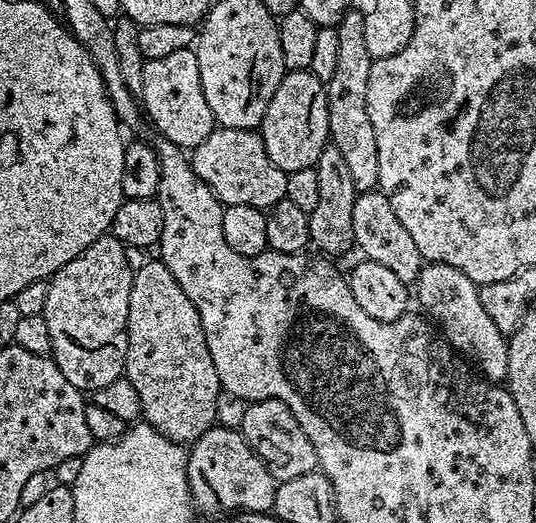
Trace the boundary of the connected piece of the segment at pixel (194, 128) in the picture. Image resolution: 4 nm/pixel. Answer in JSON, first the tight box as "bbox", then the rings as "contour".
{"bbox":[142,47,214,149],"contour":[[[192,47],[178,49],[167,57],[147,60],[142,77],[142,111],[156,126],[156,135],[182,149],[202,145],[214,130],[210,105],[202,93],[202,77],[198,73],[198,57]]]}

